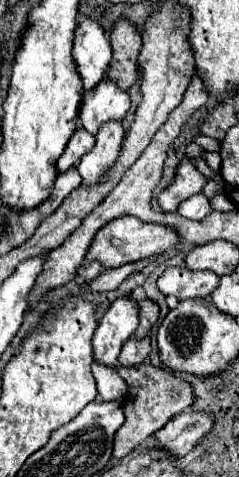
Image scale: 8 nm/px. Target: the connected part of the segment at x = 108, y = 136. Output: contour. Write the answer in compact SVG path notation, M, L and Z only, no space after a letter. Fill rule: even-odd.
M103 124L103 130L99 130L99 136L93 150L83 156L83 160L77 166L77 172L81 174L83 182L81 186L95 186L105 178L111 164L119 158L119 148L123 142L123 126L121 124Z

